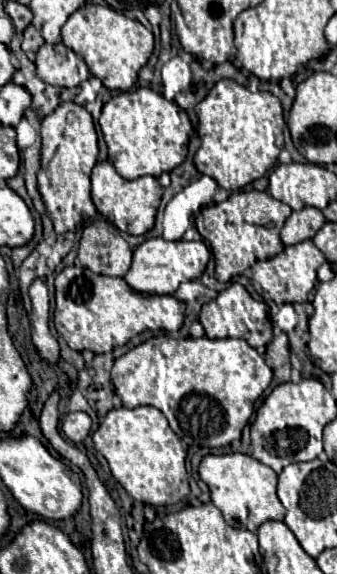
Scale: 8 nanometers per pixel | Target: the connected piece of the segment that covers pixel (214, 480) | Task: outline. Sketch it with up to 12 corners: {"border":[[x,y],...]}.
{"border":[[248,454],[198,468],[228,524],[284,520],[276,472]]}

